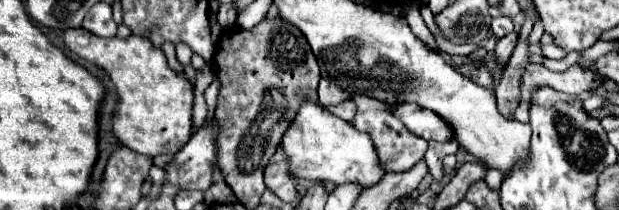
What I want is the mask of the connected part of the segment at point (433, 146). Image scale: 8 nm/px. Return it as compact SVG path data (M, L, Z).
M448 139L448 141L428 141L428 151L424 155L426 163L428 163L428 169L432 173L432 177L438 181L442 179L442 159L450 153L456 153L458 151L458 141L456 139Z

